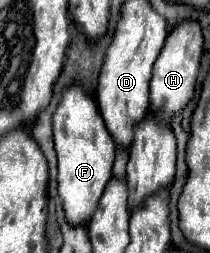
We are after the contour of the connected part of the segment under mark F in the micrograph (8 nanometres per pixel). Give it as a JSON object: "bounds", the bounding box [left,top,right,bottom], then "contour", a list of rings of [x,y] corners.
{"bounds":[54,86,116,224],"contour":[[[68,86],[54,114],[54,142],[58,152],[58,194],[70,224],[88,224],[98,200],[112,178],[116,144],[106,130],[98,104],[80,86]]]}

